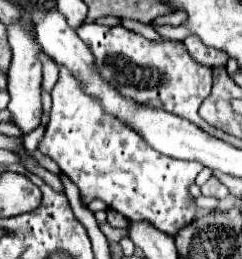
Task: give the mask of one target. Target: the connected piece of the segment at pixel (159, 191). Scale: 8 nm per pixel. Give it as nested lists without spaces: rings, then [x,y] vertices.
[[[61,67],[51,97],[51,121],[39,151],[49,155],[79,187],[85,203],[101,199],[123,217],[147,219],[167,235],[175,235],[177,227],[183,227],[195,217],[197,205],[193,203],[189,187],[195,183],[203,165],[169,159],[153,151],[135,129],[125,125],[119,117],[109,115],[95,97],[87,95],[81,81],[65,67]]]

